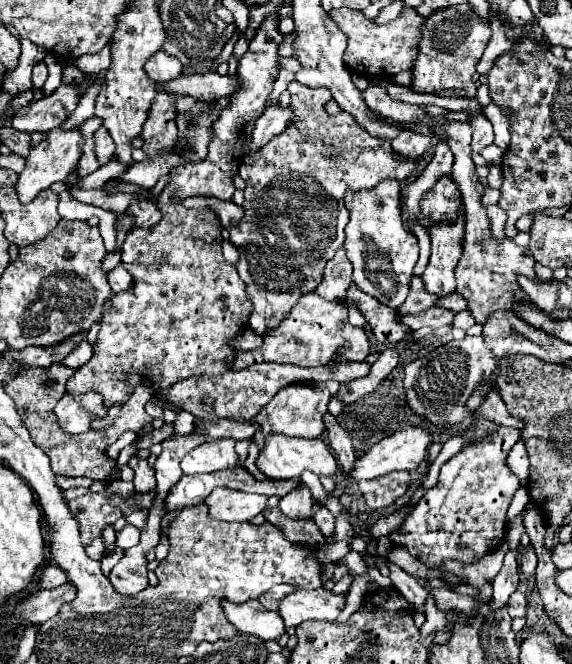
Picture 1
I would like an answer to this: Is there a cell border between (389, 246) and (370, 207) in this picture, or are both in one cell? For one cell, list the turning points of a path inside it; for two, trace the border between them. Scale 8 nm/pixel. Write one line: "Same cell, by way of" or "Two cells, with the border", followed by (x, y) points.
Same cell, by way of (374, 228)

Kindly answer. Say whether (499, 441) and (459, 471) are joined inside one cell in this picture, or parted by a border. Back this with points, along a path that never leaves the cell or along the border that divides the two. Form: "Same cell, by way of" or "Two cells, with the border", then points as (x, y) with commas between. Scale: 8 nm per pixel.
Same cell, by way of (488, 452)

